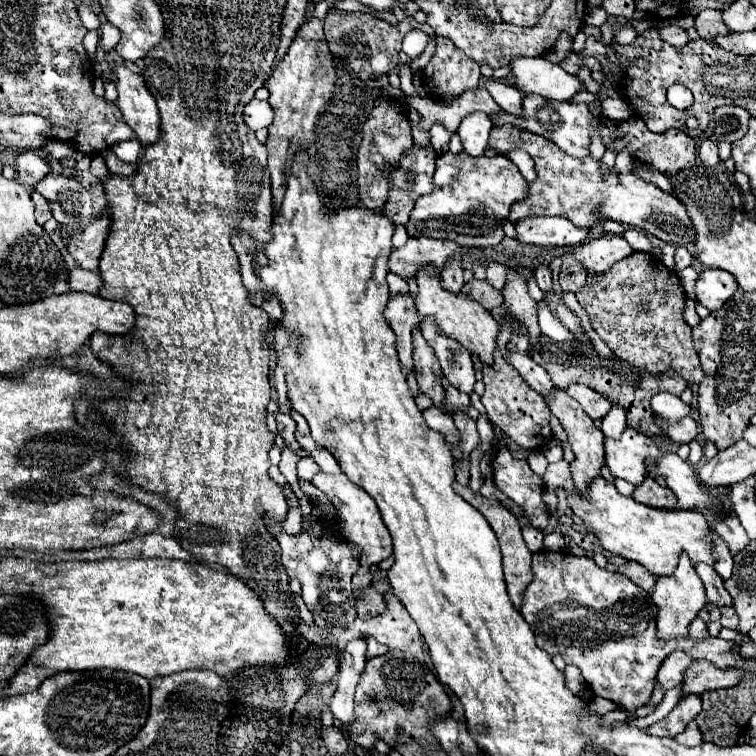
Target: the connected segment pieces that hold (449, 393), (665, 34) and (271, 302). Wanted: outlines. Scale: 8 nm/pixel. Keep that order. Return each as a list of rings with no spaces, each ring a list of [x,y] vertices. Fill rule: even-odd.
[[[443,379],[443,389],[445,389],[445,409],[449,413],[457,413],[457,411],[463,413],[471,405],[469,395],[457,391],[453,385],[447,383],[447,379]]]
[[[669,25],[669,27],[663,27],[659,31],[661,39],[667,41],[669,45],[675,45],[675,47],[683,47],[685,43],[689,43],[689,37],[687,37],[687,31],[683,27],[677,27],[677,25]]]
[[[271,297],[271,299],[257,299],[257,301],[259,301],[257,305],[263,311],[267,311],[267,315],[271,317],[271,321],[279,321],[281,319],[281,307],[279,307],[279,301],[275,297]]]

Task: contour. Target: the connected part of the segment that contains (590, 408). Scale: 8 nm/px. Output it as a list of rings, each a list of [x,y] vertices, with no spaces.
[[[569,385],[567,395],[571,395],[575,401],[579,401],[583,411],[591,419],[603,419],[611,409],[611,403],[603,395],[599,395],[597,391],[593,391],[589,387],[583,387],[583,385]]]

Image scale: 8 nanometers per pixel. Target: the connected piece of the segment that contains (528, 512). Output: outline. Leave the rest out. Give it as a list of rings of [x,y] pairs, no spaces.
[[[501,447],[493,459],[493,479],[497,489],[517,503],[529,523],[543,531],[549,523],[549,509],[543,503],[543,479],[529,469],[527,461],[511,457],[507,447]]]

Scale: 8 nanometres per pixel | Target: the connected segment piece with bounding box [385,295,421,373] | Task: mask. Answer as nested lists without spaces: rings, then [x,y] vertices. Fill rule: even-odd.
[[[397,295],[391,297],[385,309],[385,319],[389,323],[389,327],[395,333],[395,347],[397,347],[397,355],[399,355],[399,363],[405,369],[405,373],[415,373],[415,365],[413,365],[413,327],[417,325],[419,315],[415,309],[415,301],[411,295]]]

